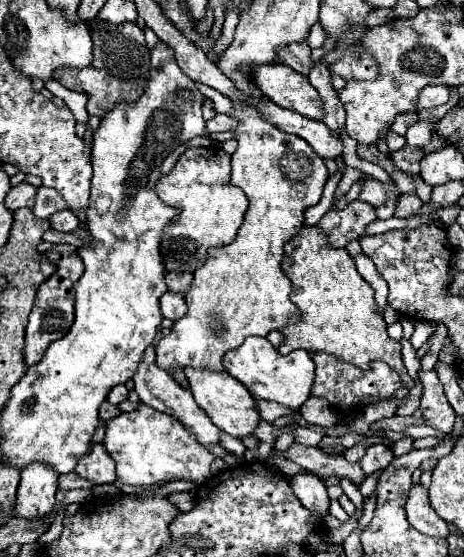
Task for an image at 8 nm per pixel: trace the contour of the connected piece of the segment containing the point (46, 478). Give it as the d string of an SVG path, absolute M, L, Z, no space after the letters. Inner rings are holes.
M27 465L21 473L19 489L17 489L17 517L19 519L47 519L55 507L55 493L57 493L57 473L51 473L47 465Z

